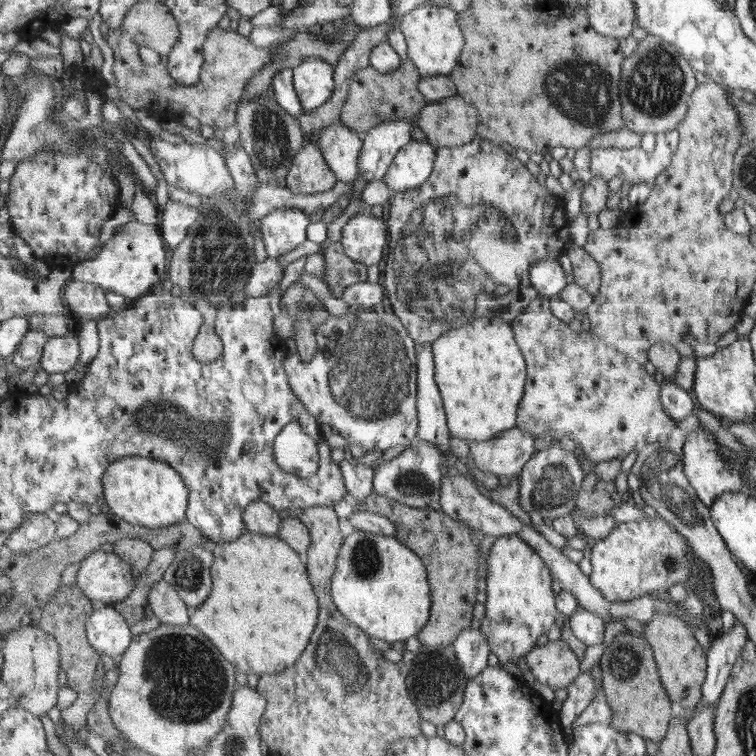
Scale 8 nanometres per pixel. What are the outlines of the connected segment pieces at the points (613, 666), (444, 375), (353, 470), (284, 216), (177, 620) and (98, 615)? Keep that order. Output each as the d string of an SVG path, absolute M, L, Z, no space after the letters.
M631 631L618 633L604 647L599 664L603 672L604 696L613 708L611 725L625 735L637 734L644 740L660 742L668 734L673 710L651 644L642 635Z
M477 318L474 324L447 332L432 344L435 356L436 381L454 438L491 440L501 432L517 427L517 416L526 394L528 366L526 357L516 340L511 323L503 318Z
M351 457L351 459L343 459L340 466L345 484L349 489L350 499L354 503L365 501L369 495L373 494L376 469L373 469L372 465L367 466L361 460Z
M293 207L277 208L262 218L265 258L278 259L307 240L309 214Z
M164 579L157 581L149 593L151 608L162 623L170 625L190 624L192 609L171 584Z
M113 605L93 611L87 621L89 642L99 654L106 654L118 660L127 652L134 639L133 632L125 615Z

